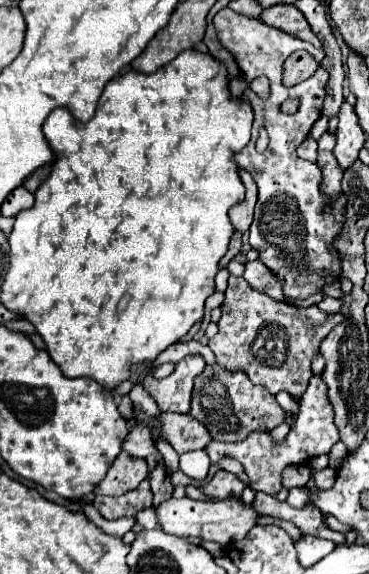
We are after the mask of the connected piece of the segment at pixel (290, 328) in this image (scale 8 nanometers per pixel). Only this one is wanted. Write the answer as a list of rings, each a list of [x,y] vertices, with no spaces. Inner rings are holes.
[[[231,276],[229,286],[225,292],[225,302],[221,306],[221,320],[219,320],[219,332],[209,338],[209,348],[213,350],[217,364],[229,370],[243,370],[255,384],[265,386],[271,394],[279,394],[281,390],[287,390],[289,394],[301,398],[301,394],[307,390],[311,372],[311,358],[319,350],[319,344],[327,338],[327,334],[333,330],[335,324],[343,322],[343,314],[325,314],[317,306],[311,308],[297,308],[285,302],[273,302],[267,294],[261,294],[259,290],[253,290],[243,278]]]

